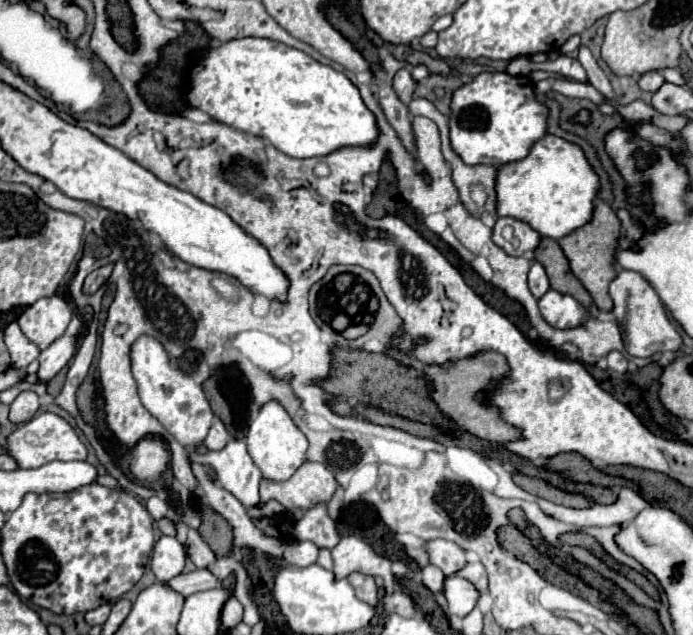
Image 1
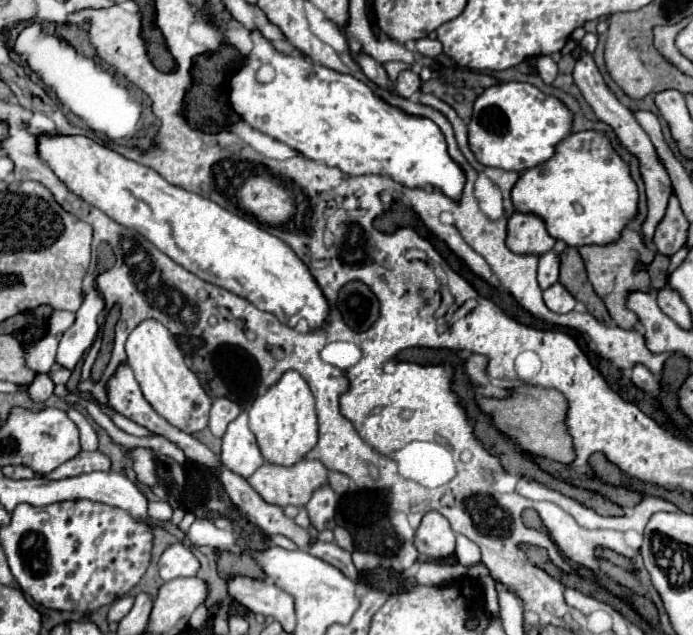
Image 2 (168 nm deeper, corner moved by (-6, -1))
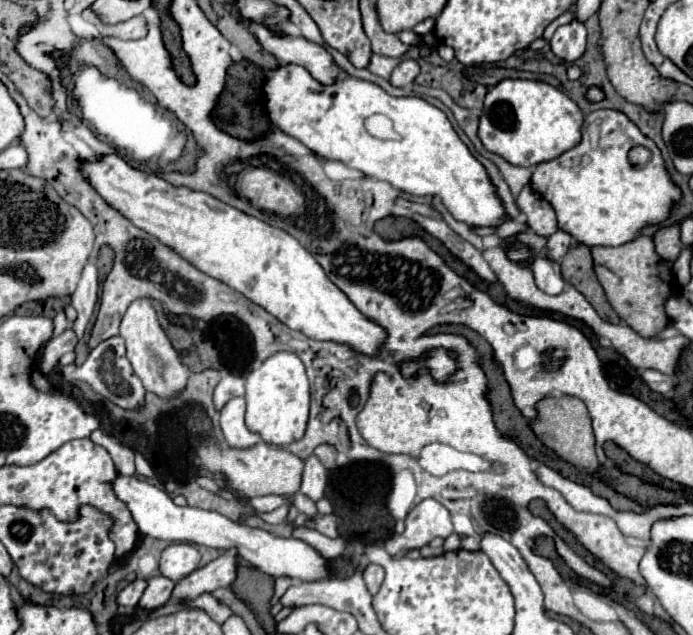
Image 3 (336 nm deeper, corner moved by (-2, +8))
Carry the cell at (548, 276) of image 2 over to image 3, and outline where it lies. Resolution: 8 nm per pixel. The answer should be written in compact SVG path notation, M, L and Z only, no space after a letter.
M562 230L554 232L554 234L548 238L548 242L546 242L546 258L558 262L558 260L566 254L570 242L572 242L572 236L570 236L570 234L566 234L566 232L562 232Z

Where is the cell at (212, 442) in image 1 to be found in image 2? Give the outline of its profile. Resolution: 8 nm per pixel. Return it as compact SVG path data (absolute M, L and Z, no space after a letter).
M216 397L212 401L212 409L210 409L210 431L216 435L216 437L222 437L228 423L232 419L238 417L238 413L242 411L240 403L234 401L234 399L228 399L228 397Z

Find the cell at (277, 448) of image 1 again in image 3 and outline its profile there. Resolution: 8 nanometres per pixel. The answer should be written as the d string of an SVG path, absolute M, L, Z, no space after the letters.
M278 352L246 378L246 424L270 446L288 446L306 432L310 414L310 384L302 360L294 352Z

